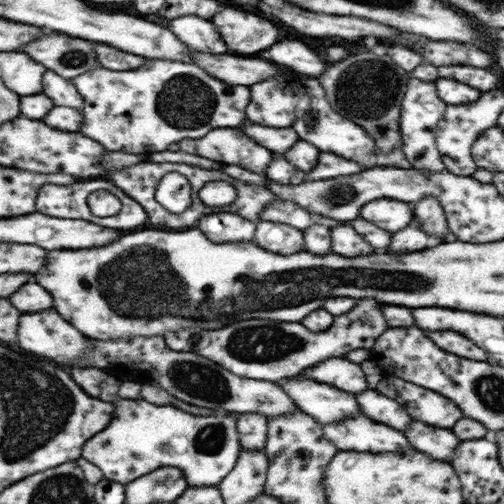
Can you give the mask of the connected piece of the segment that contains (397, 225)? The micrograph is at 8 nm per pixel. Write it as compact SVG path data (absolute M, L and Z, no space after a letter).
M380 198L378 202L370 202L370 206L366 206L366 214L362 214L362 218L370 218L370 222L378 222L378 226L382 226L384 230L398 232L410 224L412 210L406 202Z

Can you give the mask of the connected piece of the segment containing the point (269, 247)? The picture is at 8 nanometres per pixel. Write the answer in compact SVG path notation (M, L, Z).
M258 222L254 243L266 251L283 255L294 254L304 248L302 230L276 222Z

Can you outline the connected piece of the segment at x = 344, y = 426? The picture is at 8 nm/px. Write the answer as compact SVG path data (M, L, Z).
M356 416L352 420L342 420L324 426L330 442L341 451L368 452L372 454L402 452L412 445L403 432L392 430L372 422L366 416Z

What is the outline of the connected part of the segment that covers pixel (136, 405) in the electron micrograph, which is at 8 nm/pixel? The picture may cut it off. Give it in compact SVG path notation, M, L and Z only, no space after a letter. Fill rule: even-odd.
M119 398L114 405L118 406L118 418L114 418L114 422L110 422L110 428L98 433L98 438L94 438L94 442L90 442L90 446L86 446L86 450L81 452L82 458L103 472L104 479L125 486L162 466L176 466L184 472L189 487L218 487L237 464L242 446L237 419L234 416L214 413L198 416L175 406L158 406L142 398L132 400Z

